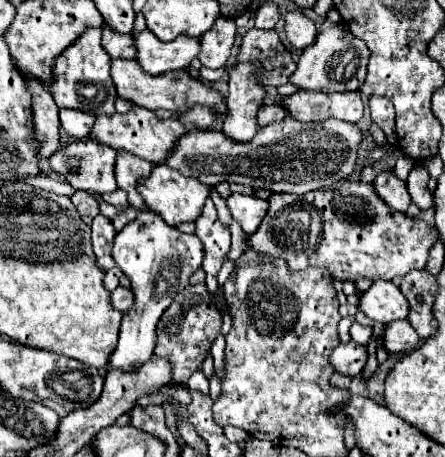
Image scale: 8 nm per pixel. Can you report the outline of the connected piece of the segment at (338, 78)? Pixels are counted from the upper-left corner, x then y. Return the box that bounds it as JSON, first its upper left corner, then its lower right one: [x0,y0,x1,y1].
[290,25,370,93]

